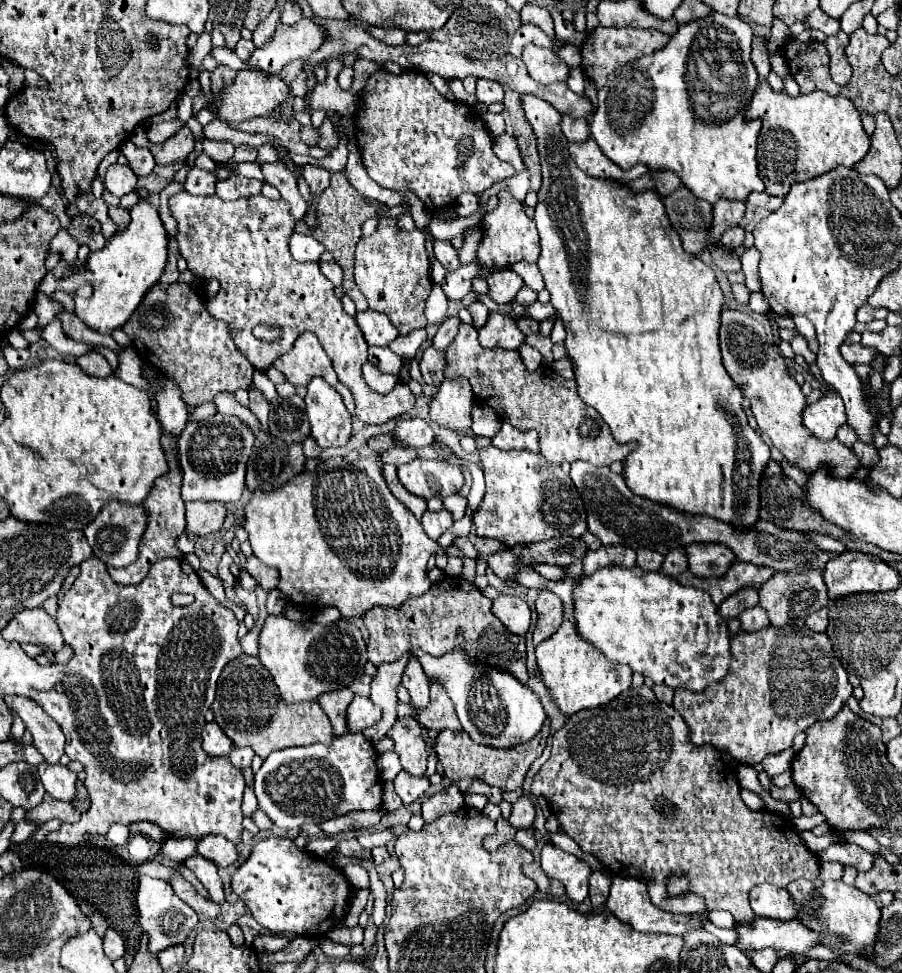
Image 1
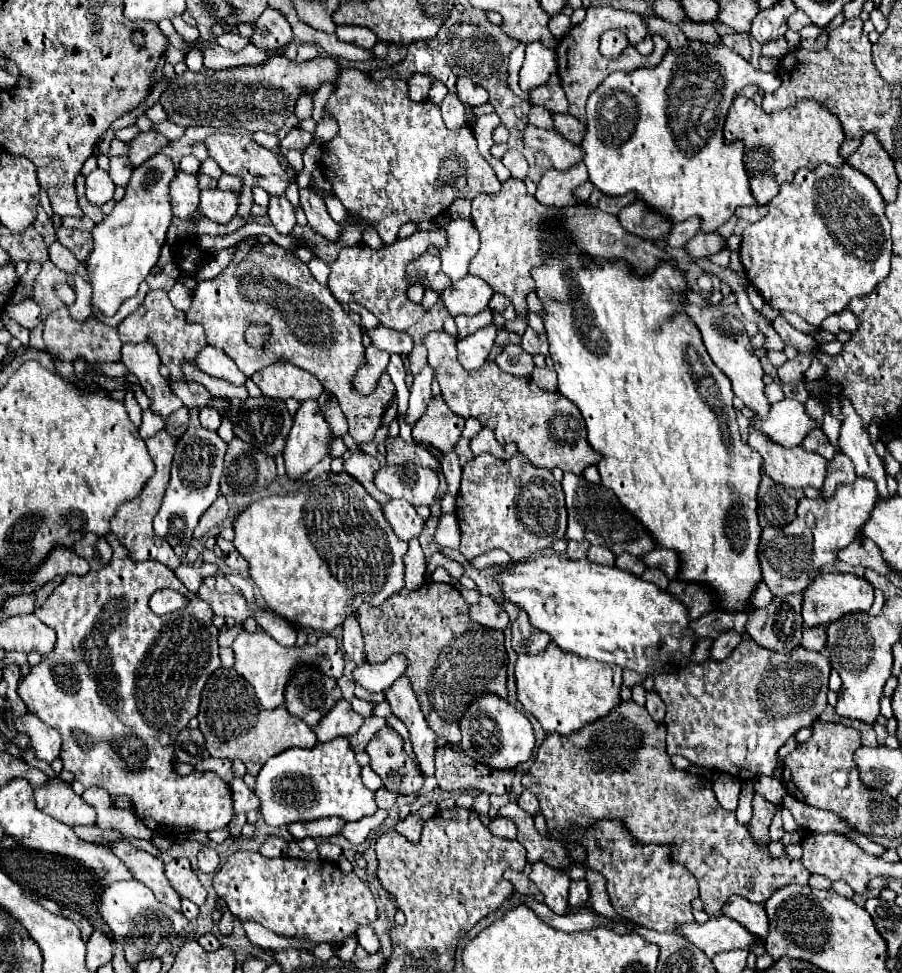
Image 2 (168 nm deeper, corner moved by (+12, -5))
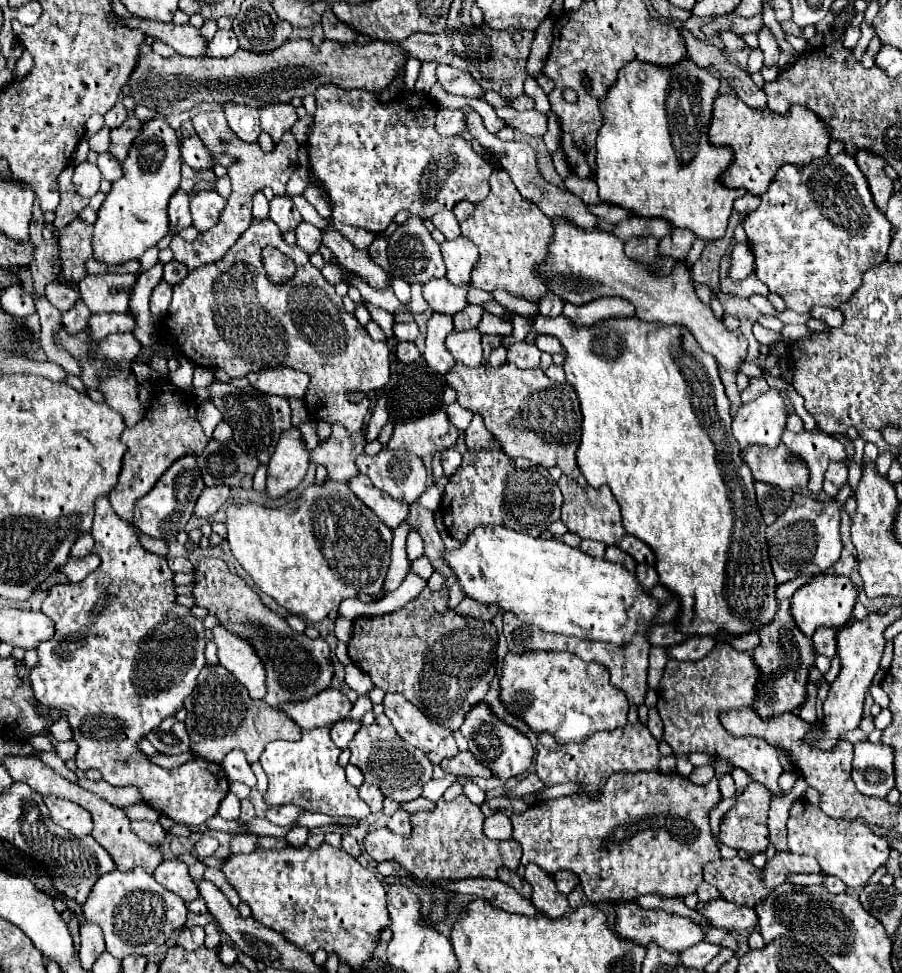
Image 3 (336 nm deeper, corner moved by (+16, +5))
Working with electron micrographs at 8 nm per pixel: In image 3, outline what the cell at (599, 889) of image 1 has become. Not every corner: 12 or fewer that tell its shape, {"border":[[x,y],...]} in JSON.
{"border":[[568,870],[554,874],[556,886],[562,894],[570,894],[580,878]]}

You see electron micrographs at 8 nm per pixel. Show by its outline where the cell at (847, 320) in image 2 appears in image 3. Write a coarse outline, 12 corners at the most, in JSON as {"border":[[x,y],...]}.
{"border":[[812,308],[810,316],[832,328],[842,326],[838,308]]}

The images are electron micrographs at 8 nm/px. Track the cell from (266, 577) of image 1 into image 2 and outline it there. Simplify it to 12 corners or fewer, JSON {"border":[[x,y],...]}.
{"border":[[236,550],[224,554],[234,572],[246,572],[246,562]]}

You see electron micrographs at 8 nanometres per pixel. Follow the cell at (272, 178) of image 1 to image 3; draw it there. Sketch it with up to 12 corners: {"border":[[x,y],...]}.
{"border":[[288,196],[270,200],[270,220],[282,232],[296,230],[302,216]]}

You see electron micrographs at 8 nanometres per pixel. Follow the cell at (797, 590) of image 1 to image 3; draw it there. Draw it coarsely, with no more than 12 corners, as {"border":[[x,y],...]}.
{"border":[[790,600],[758,630],[764,678],[756,712],[804,702],[812,640],[796,628]]}

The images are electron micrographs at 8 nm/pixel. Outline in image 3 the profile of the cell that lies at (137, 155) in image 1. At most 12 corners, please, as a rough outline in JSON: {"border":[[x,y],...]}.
{"border":[[110,152],[100,154],[102,178],[116,182],[122,178],[122,164]]}

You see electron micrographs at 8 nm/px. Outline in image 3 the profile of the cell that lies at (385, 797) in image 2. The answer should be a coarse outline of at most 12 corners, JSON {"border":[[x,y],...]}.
{"border":[[372,784],[360,786],[364,798],[372,812],[382,810],[384,794]]}

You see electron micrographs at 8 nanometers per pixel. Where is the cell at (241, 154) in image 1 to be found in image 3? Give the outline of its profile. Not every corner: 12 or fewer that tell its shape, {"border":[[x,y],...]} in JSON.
{"border":[[182,162],[184,192],[192,192],[198,182],[210,182],[212,170],[194,170]]}

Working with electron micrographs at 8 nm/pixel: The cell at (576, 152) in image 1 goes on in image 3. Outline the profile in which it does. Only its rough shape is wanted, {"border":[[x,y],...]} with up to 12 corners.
{"border":[[496,108],[496,114],[528,136],[546,134],[546,116],[536,110]]}

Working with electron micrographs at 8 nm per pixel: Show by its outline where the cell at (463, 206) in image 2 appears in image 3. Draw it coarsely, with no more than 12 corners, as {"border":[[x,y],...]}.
{"border":[[458,202],[452,212],[458,218],[458,222],[472,214],[474,204]]}

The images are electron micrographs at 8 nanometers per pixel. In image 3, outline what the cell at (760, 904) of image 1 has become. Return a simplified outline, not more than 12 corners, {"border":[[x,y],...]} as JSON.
{"border":[[724,898],[698,904],[716,928],[754,930],[756,910]]}

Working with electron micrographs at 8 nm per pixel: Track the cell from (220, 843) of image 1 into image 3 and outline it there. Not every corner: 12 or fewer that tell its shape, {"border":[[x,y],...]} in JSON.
{"border":[[204,836],[196,842],[200,860],[212,856],[218,848],[216,838]]}

